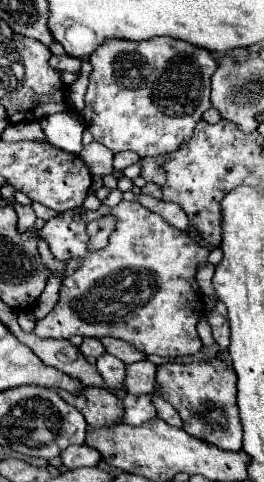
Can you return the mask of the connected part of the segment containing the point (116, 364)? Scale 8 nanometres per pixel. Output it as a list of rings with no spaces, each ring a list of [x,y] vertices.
[[[103,354],[101,358],[97,358],[97,370],[103,376],[103,382],[107,388],[113,388],[113,390],[121,388],[125,380],[125,364],[119,358],[111,354]]]

